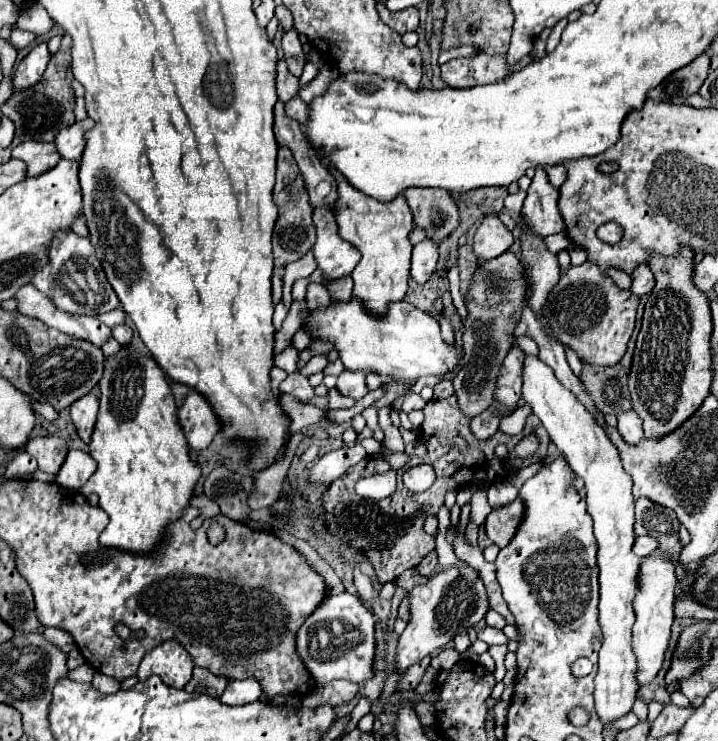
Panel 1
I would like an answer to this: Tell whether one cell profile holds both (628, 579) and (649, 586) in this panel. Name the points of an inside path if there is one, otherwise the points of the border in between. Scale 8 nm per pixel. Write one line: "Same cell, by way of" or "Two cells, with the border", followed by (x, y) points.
Two cells, with the border (635, 665), (634, 648), (630, 640), (631, 632), (636, 622), (633, 604), (638, 594), (642, 563), (644, 563), (646, 557)

